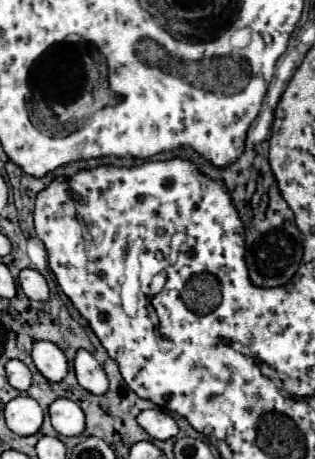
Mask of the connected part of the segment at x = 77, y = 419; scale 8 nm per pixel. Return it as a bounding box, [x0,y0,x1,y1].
[49,399,85,437]

